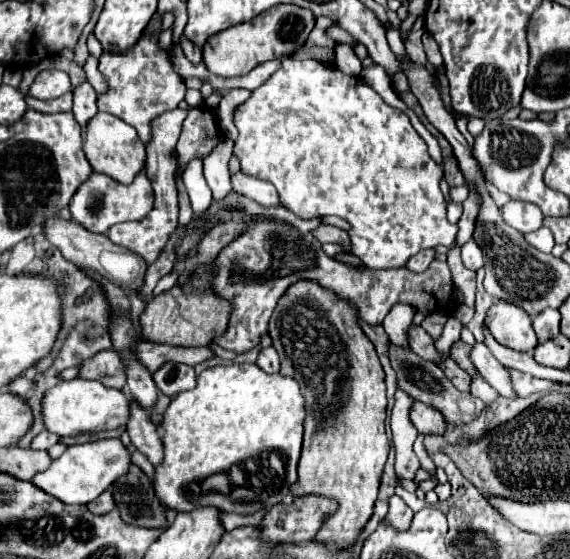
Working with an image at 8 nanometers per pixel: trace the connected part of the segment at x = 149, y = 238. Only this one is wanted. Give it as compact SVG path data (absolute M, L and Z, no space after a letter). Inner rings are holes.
M176 108L176 112L164 112L158 118L154 118L154 122L150 124L152 138L146 144L146 150L148 150L146 176L150 178L152 188L154 188L154 210L150 210L150 214L142 218L140 222L122 222L118 226L112 226L112 230L108 232L108 238L114 244L136 252L138 256L146 260L146 264L154 262L162 254L170 234L176 230L176 224L178 224L178 198L176 198L178 192L176 192L176 182L174 182L176 156L174 154L176 154L176 142L182 132L184 118L186 118L186 110Z

